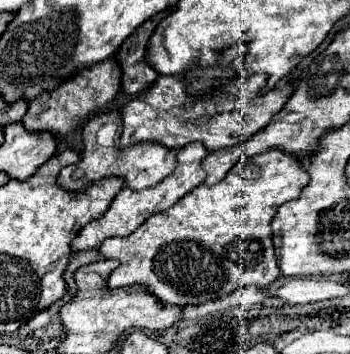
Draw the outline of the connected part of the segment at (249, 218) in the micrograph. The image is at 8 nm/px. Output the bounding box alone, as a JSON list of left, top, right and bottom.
[100,149,308,305]

